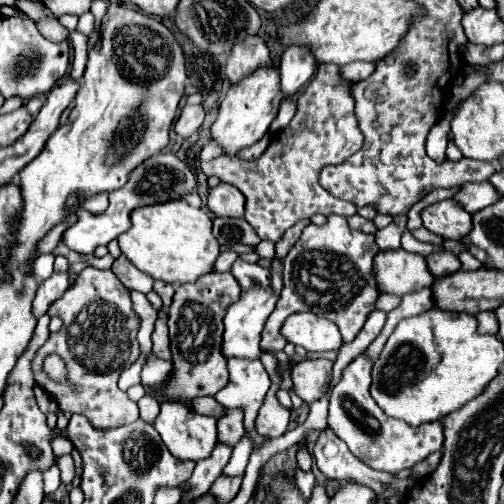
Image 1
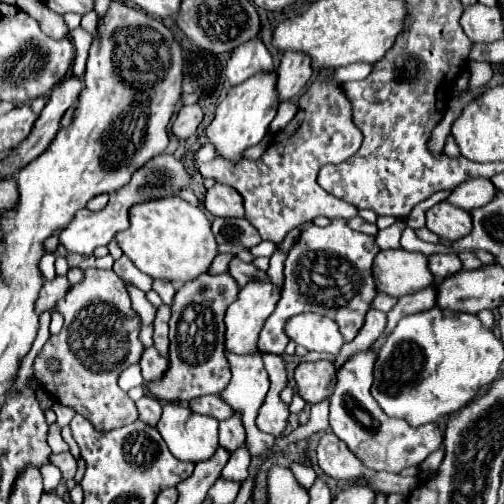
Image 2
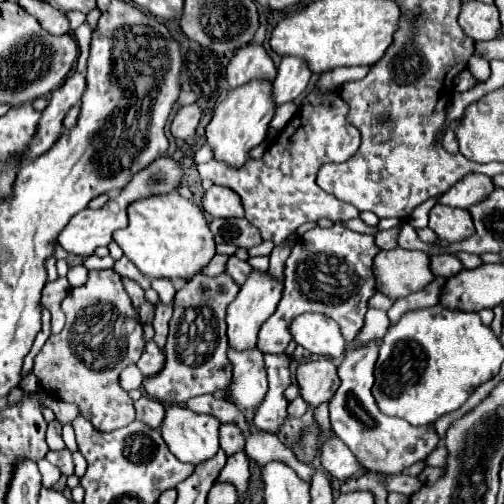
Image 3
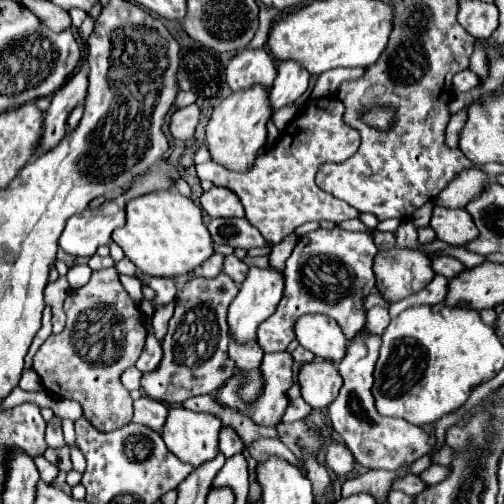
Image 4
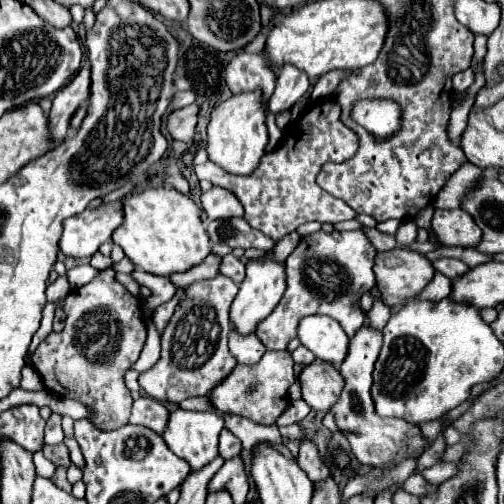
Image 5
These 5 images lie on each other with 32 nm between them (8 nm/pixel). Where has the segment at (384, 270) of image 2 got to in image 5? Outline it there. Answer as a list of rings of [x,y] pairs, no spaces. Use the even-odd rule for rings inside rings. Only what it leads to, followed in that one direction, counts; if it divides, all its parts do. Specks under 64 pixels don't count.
[[[394,248],[376,254],[374,274],[382,292],[382,302],[386,306],[396,306],[418,296],[432,280],[434,268],[420,252]]]

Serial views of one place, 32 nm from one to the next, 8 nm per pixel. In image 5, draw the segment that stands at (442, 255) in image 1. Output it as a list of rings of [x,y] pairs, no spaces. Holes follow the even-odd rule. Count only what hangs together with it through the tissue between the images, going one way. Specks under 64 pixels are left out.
[[[440,258],[440,260],[434,262],[434,268],[438,272],[442,272],[444,276],[448,276],[450,280],[456,280],[456,278],[464,276],[470,270],[462,260],[454,260],[454,258]]]

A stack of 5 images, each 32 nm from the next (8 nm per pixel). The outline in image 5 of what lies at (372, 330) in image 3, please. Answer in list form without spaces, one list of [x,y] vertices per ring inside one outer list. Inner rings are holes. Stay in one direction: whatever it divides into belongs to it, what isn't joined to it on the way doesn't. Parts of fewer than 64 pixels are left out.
[[[376,286],[370,290],[370,294],[374,296],[374,306],[372,306],[372,310],[368,312],[368,320],[370,320],[372,326],[376,326],[378,330],[382,330],[384,324],[388,322],[388,318],[390,318],[390,308],[384,306],[384,302],[380,300],[380,292],[378,292]]]

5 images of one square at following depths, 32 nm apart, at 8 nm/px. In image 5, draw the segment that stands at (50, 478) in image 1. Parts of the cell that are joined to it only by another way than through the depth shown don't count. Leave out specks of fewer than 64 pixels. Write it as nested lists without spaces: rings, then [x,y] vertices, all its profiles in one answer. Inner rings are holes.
[[[36,452],[36,454],[34,454],[34,466],[36,466],[36,472],[38,472],[40,476],[46,476],[46,478],[52,478],[52,474],[54,474],[54,470],[56,470],[56,466],[54,466],[48,458],[44,458],[42,452]]]

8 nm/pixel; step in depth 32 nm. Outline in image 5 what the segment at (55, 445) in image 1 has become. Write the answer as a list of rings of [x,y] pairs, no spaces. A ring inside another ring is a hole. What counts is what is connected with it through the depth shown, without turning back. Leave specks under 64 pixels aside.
[[[52,413],[51,417],[46,421],[44,430],[44,442],[50,445],[62,443],[64,433],[61,426],[62,417],[56,413]]]

